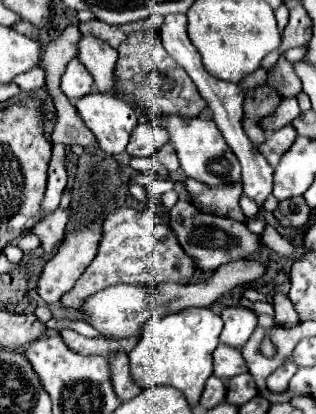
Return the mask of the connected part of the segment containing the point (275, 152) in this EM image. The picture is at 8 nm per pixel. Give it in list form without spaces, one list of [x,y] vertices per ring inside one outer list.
[[[288,124],[288,126],[284,126],[284,128],[272,132],[272,134],[266,138],[266,142],[262,142],[258,148],[260,148],[260,152],[264,154],[264,158],[266,158],[272,166],[278,166],[280,158],[288,152],[288,148],[294,144],[294,140],[296,140],[296,130]]]

